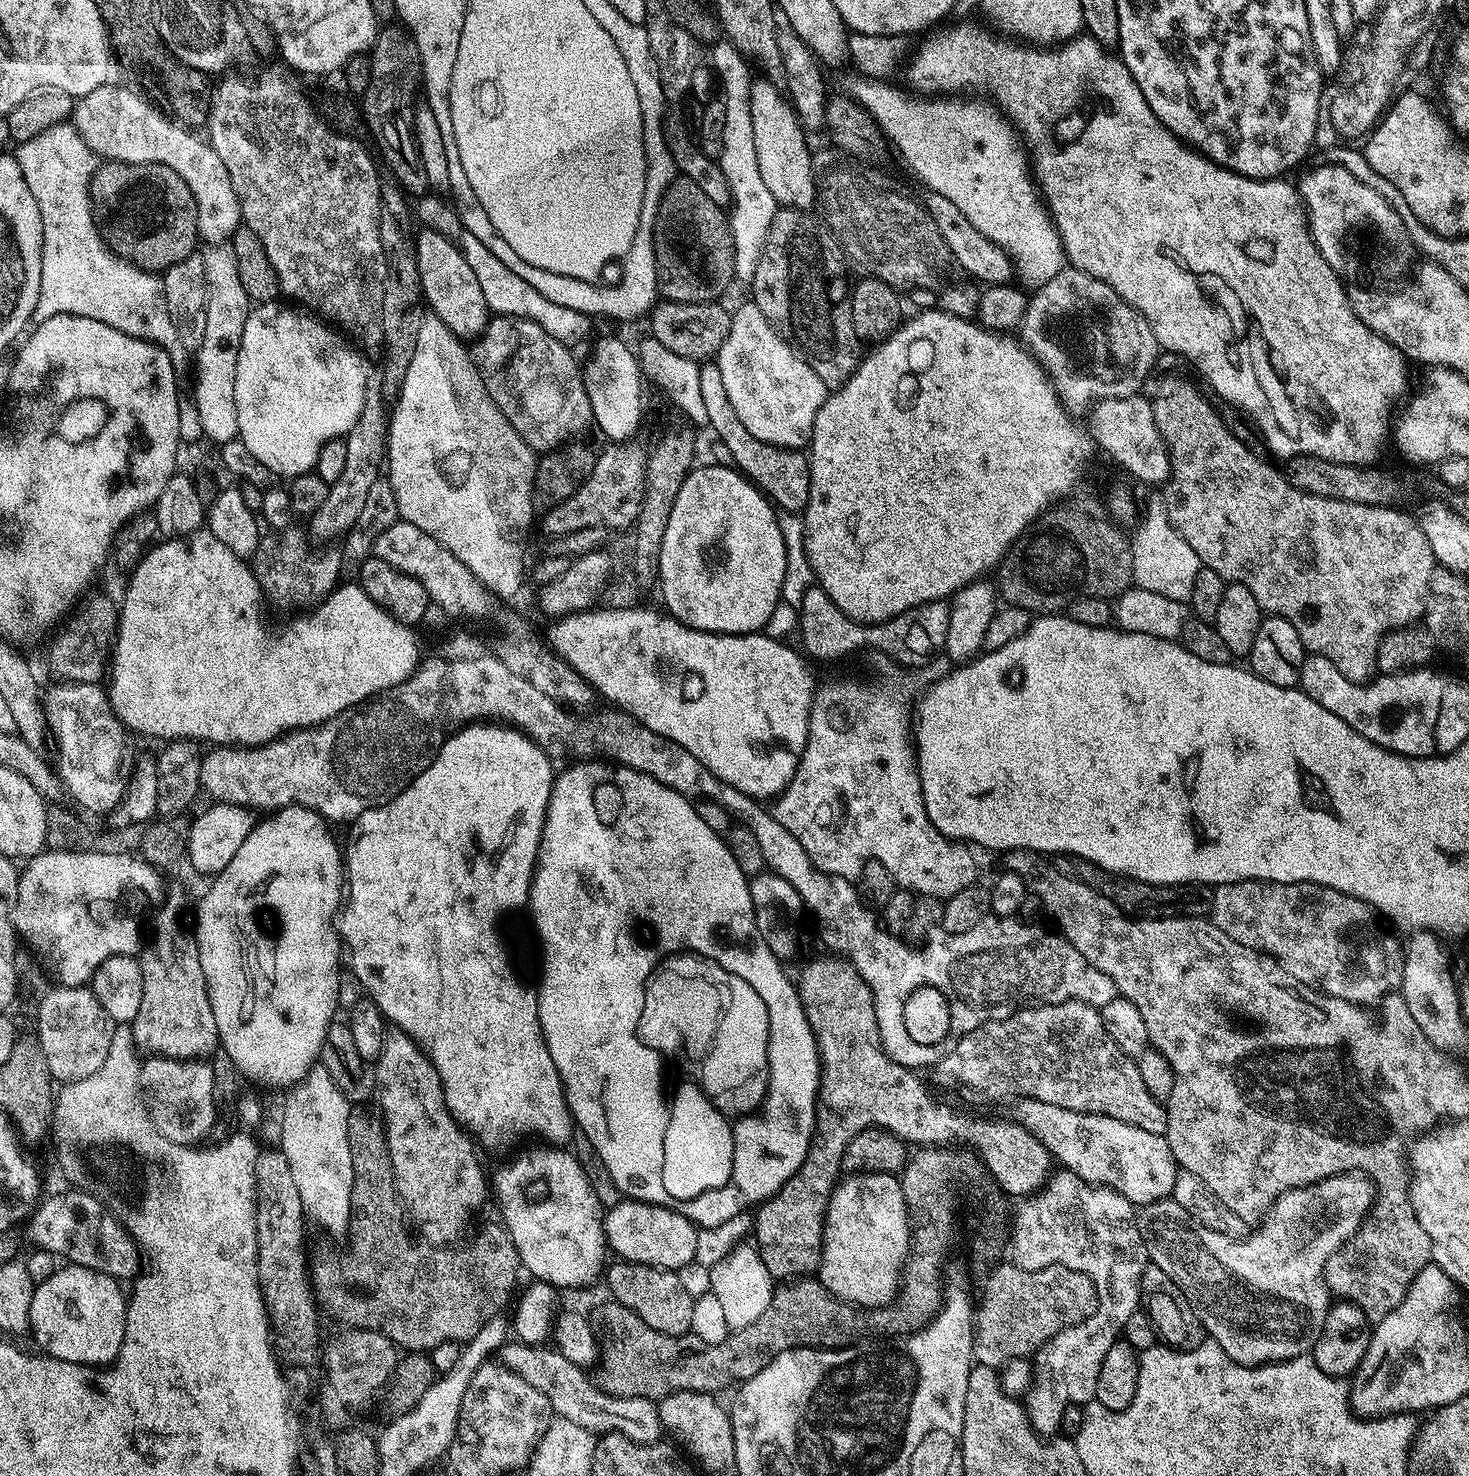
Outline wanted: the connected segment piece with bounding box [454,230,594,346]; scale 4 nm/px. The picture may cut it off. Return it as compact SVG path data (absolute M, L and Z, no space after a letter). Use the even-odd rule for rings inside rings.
M463 230L457 233L457 236L454 236L455 243L466 258L470 270L474 270L474 278L478 278L478 286L482 286L482 298L486 298L489 313L497 316L517 316L534 322L542 326L542 330L546 330L550 338L569 346L577 346L576 344L582 343L591 334L593 317L582 314L578 310L570 310L570 306L558 306L555 302L548 301L542 294L538 294L538 290L534 290L534 286L530 286L530 282L518 278L518 274L510 270L510 266L494 258L494 254L490 254L490 250L486 250L486 246L482 246L482 242L474 238L474 234Z

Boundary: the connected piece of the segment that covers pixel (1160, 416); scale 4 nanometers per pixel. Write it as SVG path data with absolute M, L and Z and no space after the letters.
M1160 396L1152 400L1154 422L1168 446L1168 457L1172 473L1168 475L1162 488L1164 505L1168 511L1168 520L1190 542L1190 550L1198 554L1203 567L1214 570L1226 582L1241 584L1258 598L1261 613L1269 616L1281 616L1298 630L1298 638L1302 638L1305 649L1313 656L1321 656L1334 666L1350 682L1367 684L1377 675L1376 655L1378 648L1388 632L1397 632L1400 628L1415 625L1423 617L1424 608L1428 604L1428 579L1438 566L1436 556L1432 553L1430 542L1420 528L1419 519L1414 515L1407 516L1400 512L1399 507L1379 508L1378 506L1362 506L1358 502L1342 502L1334 498L1322 498L1300 488L1290 486L1287 475L1280 472L1272 464L1267 464L1260 456L1255 456L1230 429L1224 425L1224 420L1200 396Z

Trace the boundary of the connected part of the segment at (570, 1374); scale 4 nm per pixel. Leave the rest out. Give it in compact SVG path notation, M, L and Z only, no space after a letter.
M509 1342L499 1348L498 1360L515 1376L530 1382L534 1390L542 1390L553 1413L561 1420L574 1422L593 1434L619 1434L639 1444L655 1444L661 1439L660 1409L657 1401L608 1396L596 1387L581 1365L570 1362L570 1358L551 1347Z

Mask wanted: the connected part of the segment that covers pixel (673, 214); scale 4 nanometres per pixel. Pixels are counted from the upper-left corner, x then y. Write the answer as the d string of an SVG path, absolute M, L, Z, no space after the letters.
M677 175L671 186L664 192L663 198L660 199L660 205L656 211L656 226L652 230L652 241L656 247L656 282L658 292L664 300L673 300L676 304L698 304L701 302L716 302L721 299L720 295L727 290L731 284L734 284L736 267L734 266L734 238L732 237L732 225L730 216L721 205L710 202L706 198L706 193L699 188L695 182L690 182L690 178Z

